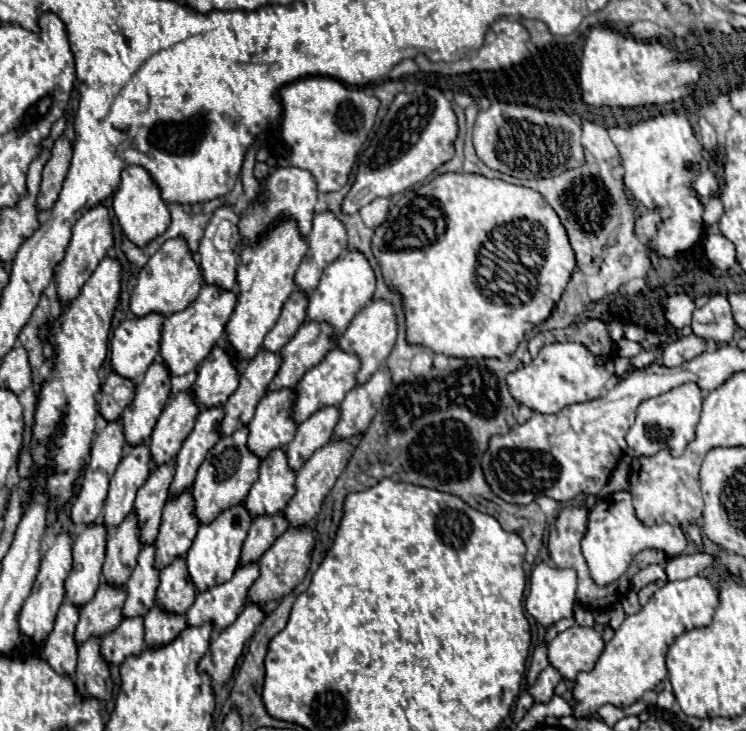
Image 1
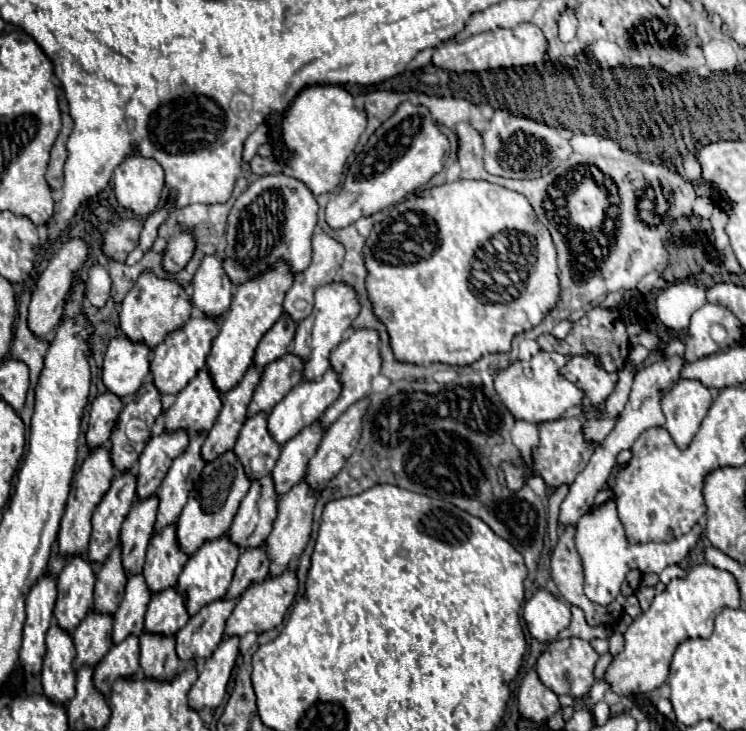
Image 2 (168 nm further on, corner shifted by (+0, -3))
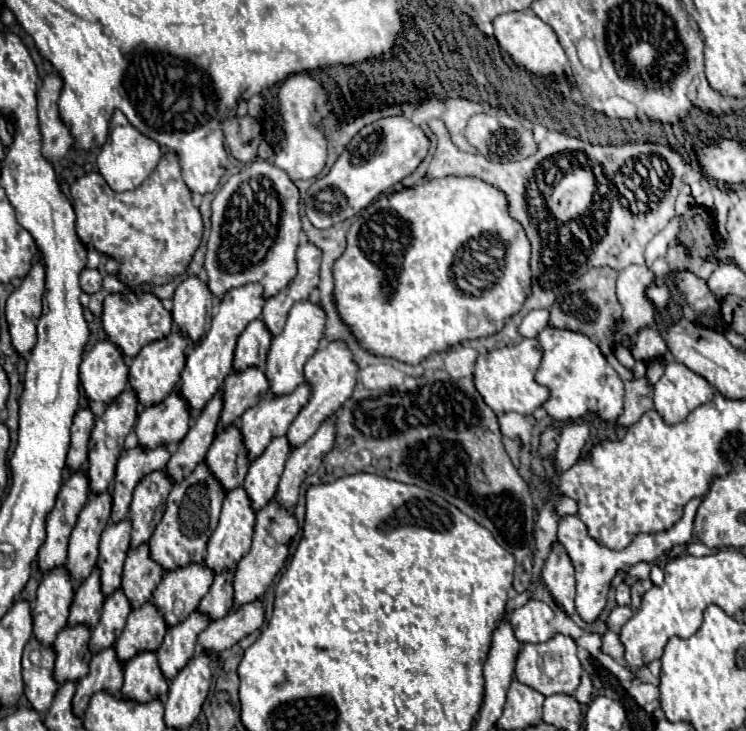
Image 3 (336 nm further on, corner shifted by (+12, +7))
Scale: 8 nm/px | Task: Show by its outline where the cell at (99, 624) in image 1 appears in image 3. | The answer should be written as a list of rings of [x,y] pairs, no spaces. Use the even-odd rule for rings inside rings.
[[[66,626],[56,642],[54,642],[54,652],[56,652],[56,666],[54,666],[54,680],[58,684],[64,684],[68,680],[78,682],[88,674],[88,664],[90,664],[90,650],[88,650],[88,640],[90,640],[90,630],[86,626]]]

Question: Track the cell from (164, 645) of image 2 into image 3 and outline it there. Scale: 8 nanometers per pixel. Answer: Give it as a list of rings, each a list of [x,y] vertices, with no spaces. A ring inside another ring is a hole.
[[[142,652],[124,664],[124,700],[152,700],[152,696],[166,696],[168,682],[162,676],[156,654]]]

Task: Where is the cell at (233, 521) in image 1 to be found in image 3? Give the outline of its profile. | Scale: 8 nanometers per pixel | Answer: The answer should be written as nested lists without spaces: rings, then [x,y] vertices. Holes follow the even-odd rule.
[[[188,564],[166,572],[152,594],[152,604],[164,612],[168,628],[186,620],[208,594],[214,574],[204,564]]]

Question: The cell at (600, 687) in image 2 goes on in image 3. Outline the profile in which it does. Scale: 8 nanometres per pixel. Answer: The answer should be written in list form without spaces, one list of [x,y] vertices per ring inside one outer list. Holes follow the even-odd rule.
[[[606,632],[604,636],[602,636],[602,650],[606,652],[606,654],[610,654],[614,660],[618,660],[618,662],[622,662],[622,658],[624,658],[624,646],[622,646],[622,642],[620,642],[620,636],[616,634],[616,632]]]

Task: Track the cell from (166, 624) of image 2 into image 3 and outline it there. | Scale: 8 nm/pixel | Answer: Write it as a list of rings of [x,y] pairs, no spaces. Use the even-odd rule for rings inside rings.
[[[152,602],[140,606],[138,610],[132,610],[128,616],[124,632],[116,640],[116,656],[120,656],[120,664],[128,662],[130,658],[134,658],[140,652],[154,652],[162,644],[164,634],[166,634],[166,622],[164,622],[162,614],[154,608]]]

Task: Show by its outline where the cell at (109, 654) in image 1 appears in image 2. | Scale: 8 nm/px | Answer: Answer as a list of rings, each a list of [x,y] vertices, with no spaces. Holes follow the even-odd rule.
[[[130,634],[126,640],[122,640],[120,644],[114,644],[110,648],[110,652],[94,666],[94,686],[108,696],[106,692],[110,690],[112,682],[120,676],[138,676],[140,672],[140,644],[138,644],[138,636]]]

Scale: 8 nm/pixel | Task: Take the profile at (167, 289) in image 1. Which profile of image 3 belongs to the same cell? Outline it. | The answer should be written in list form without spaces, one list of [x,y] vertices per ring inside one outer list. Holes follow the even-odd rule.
[[[110,294],[104,300],[104,312],[102,312],[102,328],[112,344],[120,348],[124,356],[136,356],[146,344],[154,340],[162,340],[170,334],[172,328],[172,316],[168,310],[164,310],[162,302],[152,294],[136,296],[136,302],[130,302],[128,298],[134,298],[132,294]]]

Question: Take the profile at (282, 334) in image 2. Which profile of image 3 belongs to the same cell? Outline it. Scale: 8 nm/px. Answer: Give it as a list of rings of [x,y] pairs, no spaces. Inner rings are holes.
[[[252,320],[246,330],[240,334],[234,350],[234,370],[242,372],[244,368],[264,368],[266,354],[272,342],[272,334],[262,320]]]

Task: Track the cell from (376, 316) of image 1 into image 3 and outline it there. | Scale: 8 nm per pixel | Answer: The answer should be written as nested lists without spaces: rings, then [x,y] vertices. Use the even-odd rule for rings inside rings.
[[[328,342],[306,362],[304,380],[310,386],[310,400],[288,428],[286,438],[290,448],[298,448],[300,444],[304,444],[310,436],[314,436],[314,432],[320,428],[324,420],[336,414],[336,410],[352,396],[352,390],[356,386],[356,374],[358,374],[358,366],[354,364],[350,350],[342,342]]]

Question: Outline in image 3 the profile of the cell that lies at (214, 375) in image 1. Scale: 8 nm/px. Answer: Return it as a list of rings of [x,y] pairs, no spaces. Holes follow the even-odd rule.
[[[172,392],[162,404],[144,408],[136,422],[138,446],[152,450],[180,442],[190,428],[190,410],[178,392]]]

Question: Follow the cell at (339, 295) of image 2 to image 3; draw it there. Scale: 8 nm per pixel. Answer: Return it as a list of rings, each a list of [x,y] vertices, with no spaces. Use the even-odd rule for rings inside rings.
[[[298,302],[290,308],[286,326],[280,336],[272,340],[266,360],[266,376],[268,376],[268,390],[272,396],[284,396],[294,392],[304,382],[304,364],[316,352],[324,334],[324,310],[312,302]]]

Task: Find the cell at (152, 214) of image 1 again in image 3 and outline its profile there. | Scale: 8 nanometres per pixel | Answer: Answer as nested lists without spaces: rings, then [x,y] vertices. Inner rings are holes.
[[[116,110],[110,118],[110,132],[108,132],[108,140],[104,142],[104,146],[98,152],[96,164],[98,164],[98,172],[104,176],[104,180],[108,182],[108,186],[116,192],[126,192],[126,190],[134,190],[138,188],[148,174],[156,168],[158,160],[162,158],[162,148],[160,144],[156,144],[156,140],[148,140],[148,136],[140,134],[130,122],[128,118]]]

